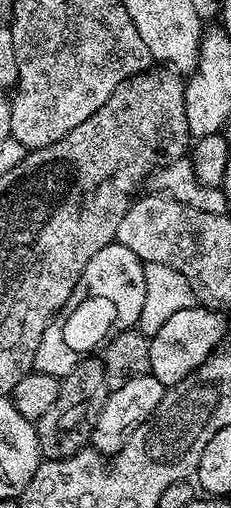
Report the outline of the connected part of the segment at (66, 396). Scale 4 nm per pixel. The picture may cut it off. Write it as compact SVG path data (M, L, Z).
M86 356L63 378L58 400L46 411L46 416L35 419L40 453L45 459L65 458L85 449L91 443L98 416L110 393L110 379L103 361L96 356Z

